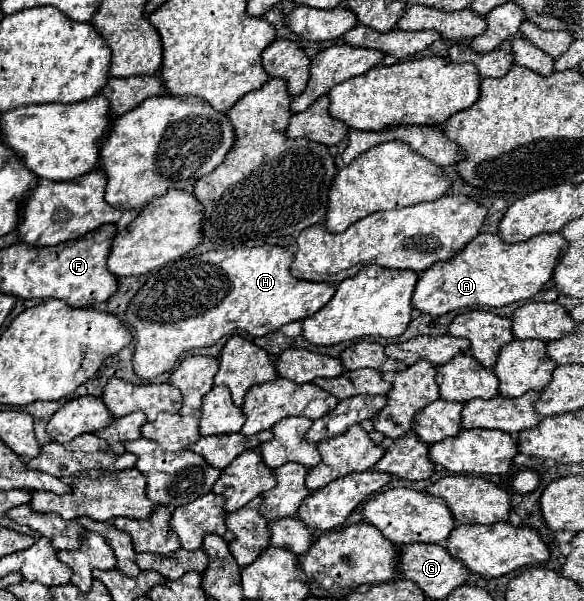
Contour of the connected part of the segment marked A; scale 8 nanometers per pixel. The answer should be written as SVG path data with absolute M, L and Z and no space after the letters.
M481 232L451 262L433 264L419 274L413 306L431 316L443 316L455 308L501 308L533 298L551 280L567 240L559 234L537 234L521 244L507 244L497 234Z

